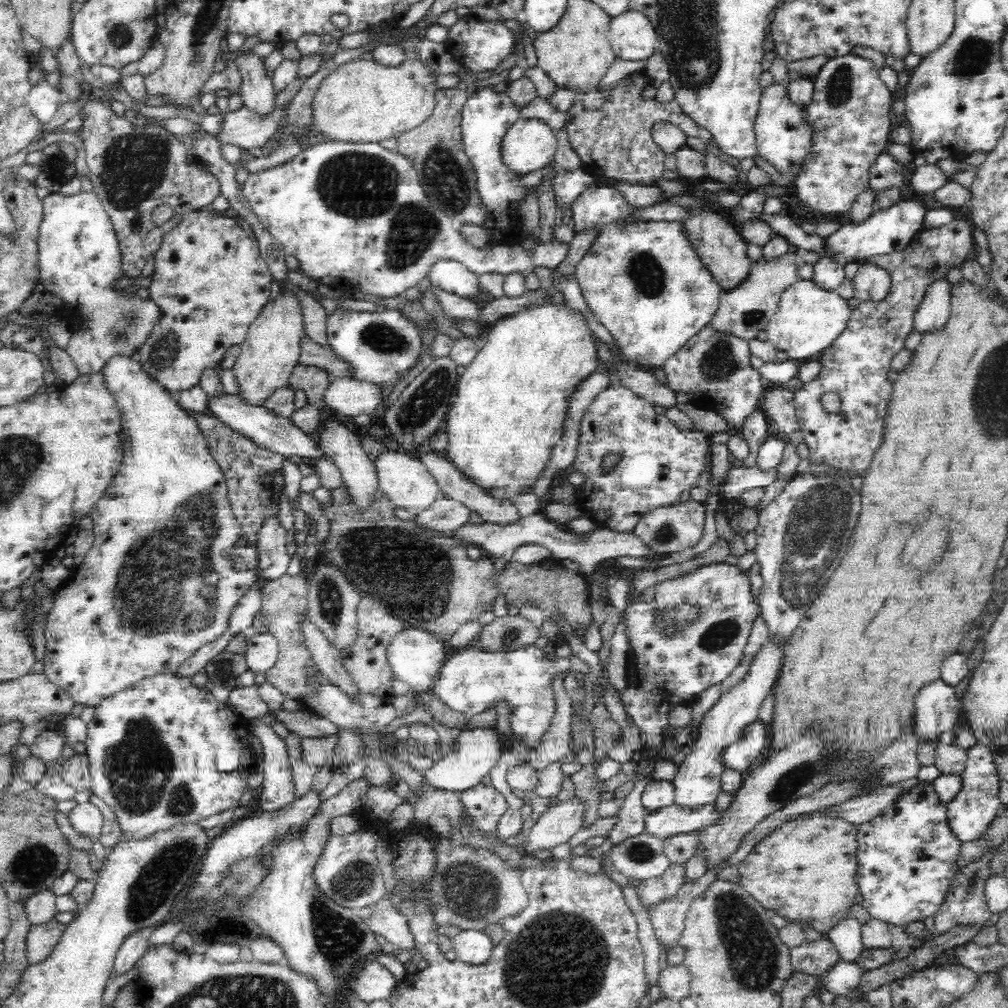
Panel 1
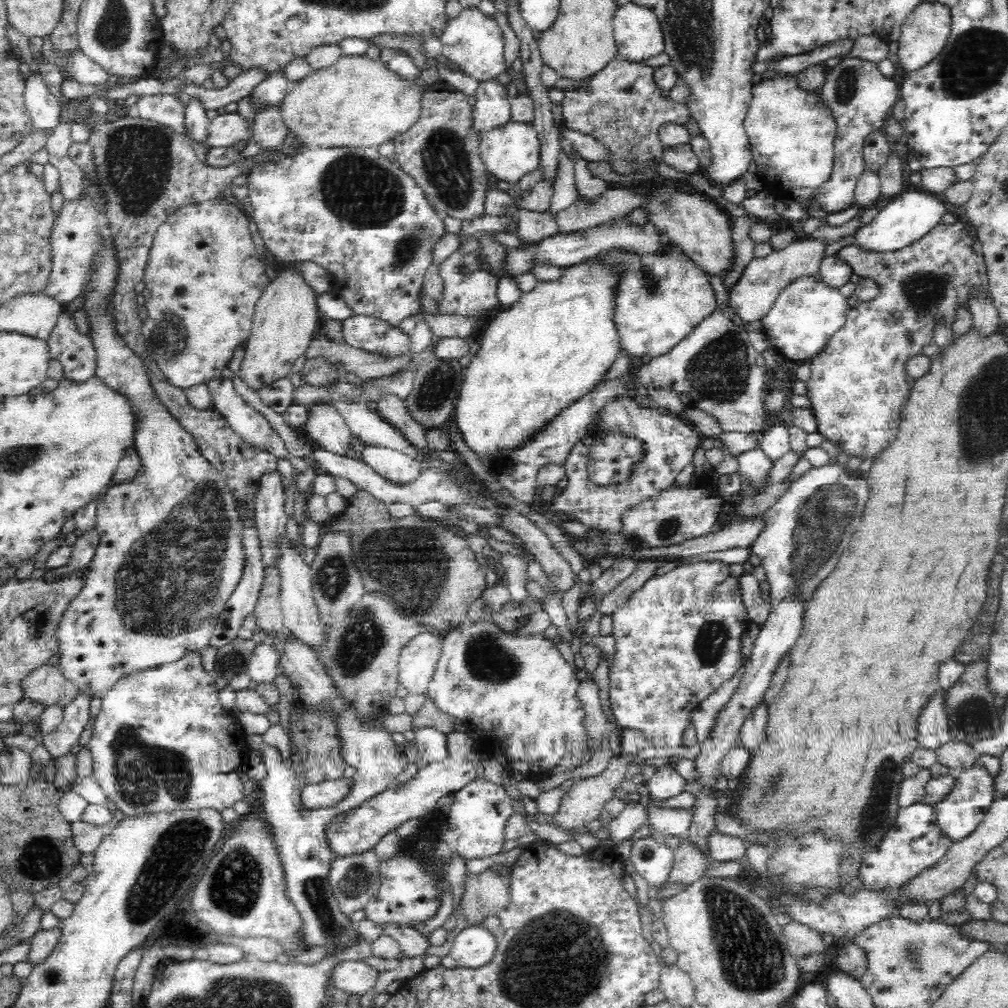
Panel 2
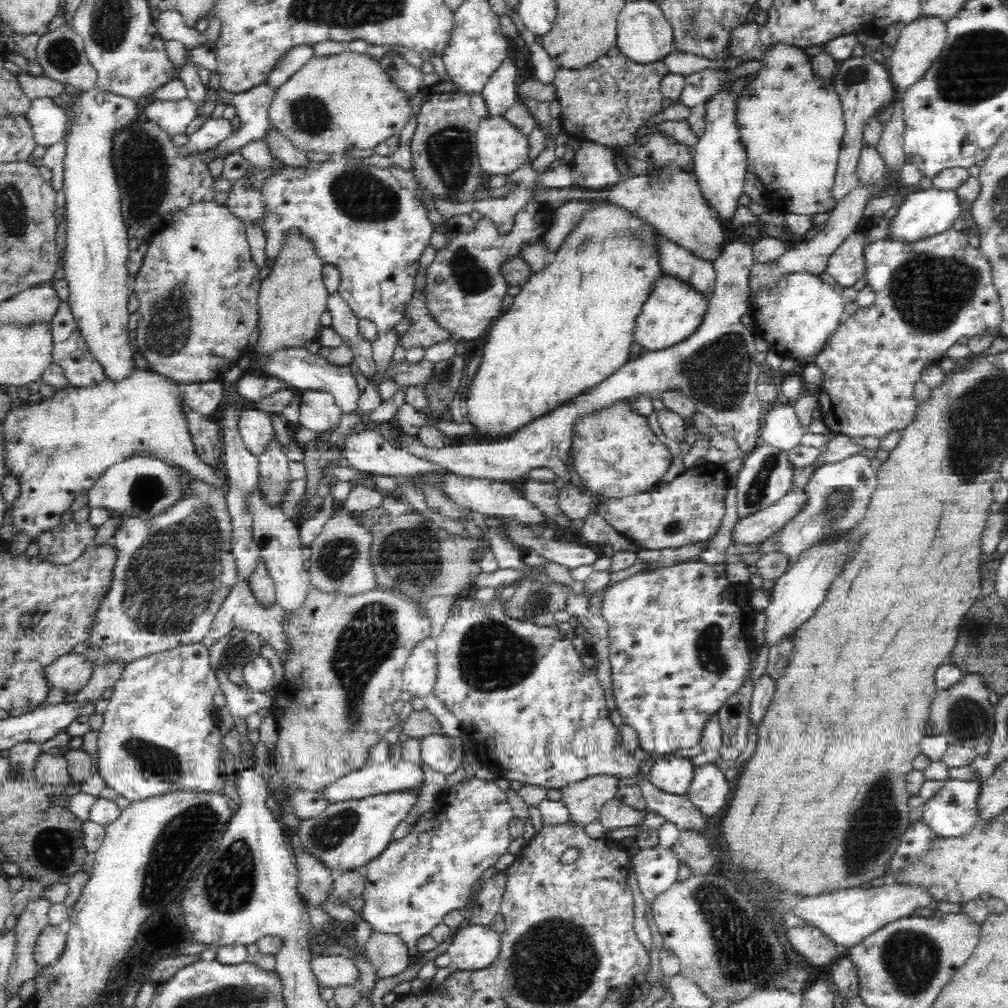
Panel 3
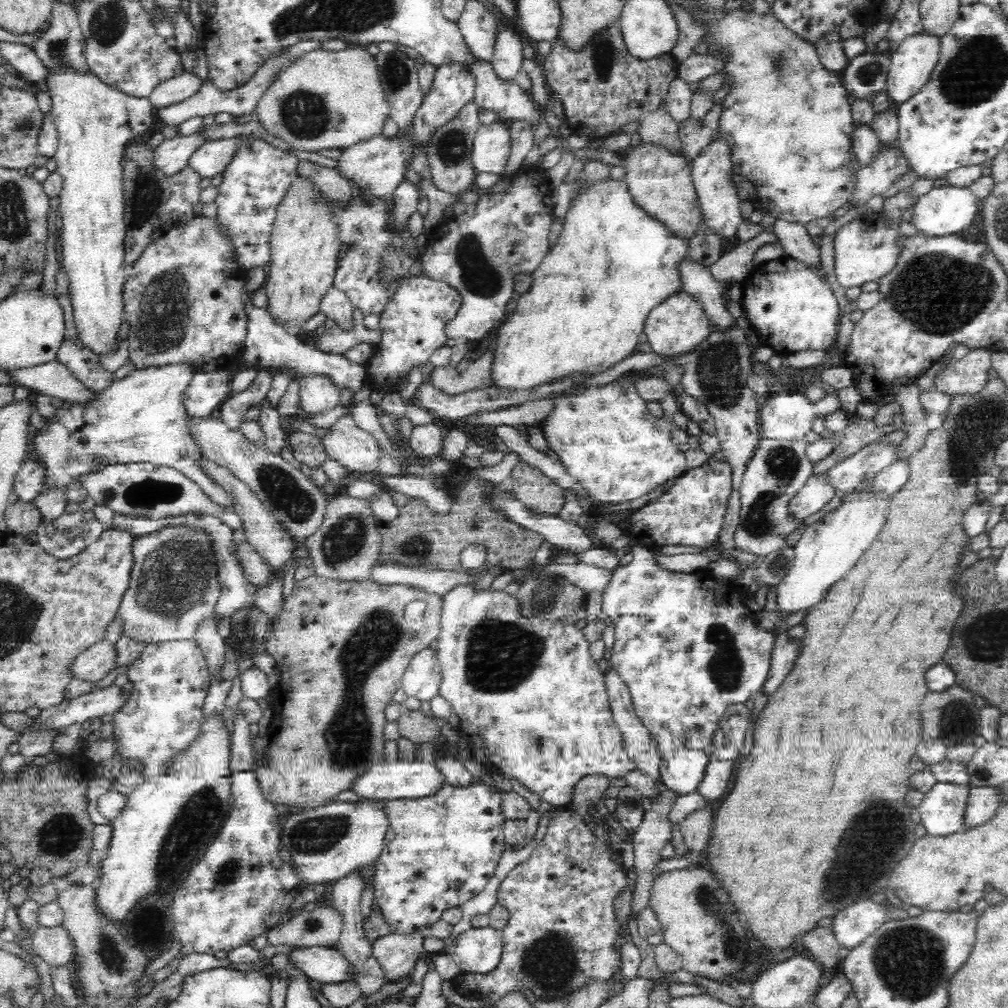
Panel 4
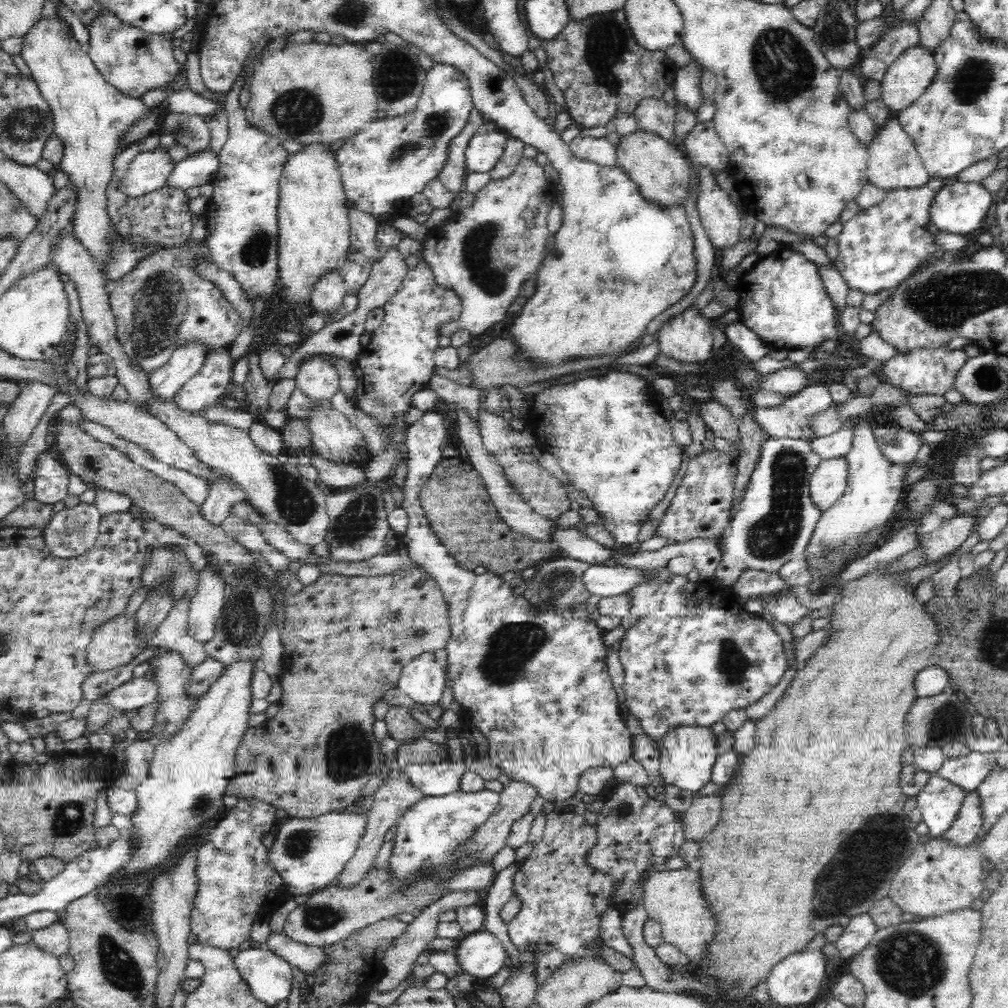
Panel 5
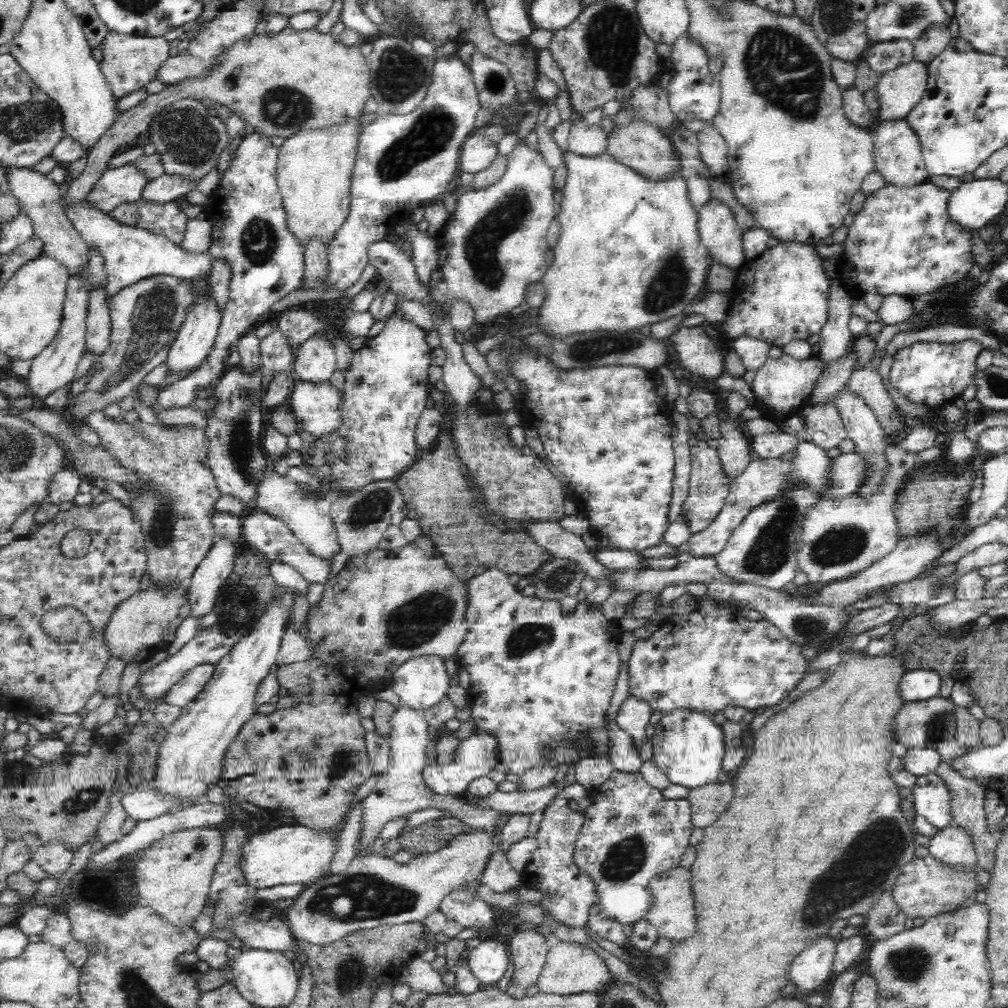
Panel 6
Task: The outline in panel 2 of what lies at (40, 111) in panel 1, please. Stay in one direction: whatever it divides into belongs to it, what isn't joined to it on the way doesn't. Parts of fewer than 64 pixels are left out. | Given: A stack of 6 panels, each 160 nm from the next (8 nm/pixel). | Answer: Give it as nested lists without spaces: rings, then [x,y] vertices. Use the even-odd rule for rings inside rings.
[[[30,75],[25,82],[25,108],[35,128],[55,128],[60,118],[60,101],[50,91],[52,84]]]

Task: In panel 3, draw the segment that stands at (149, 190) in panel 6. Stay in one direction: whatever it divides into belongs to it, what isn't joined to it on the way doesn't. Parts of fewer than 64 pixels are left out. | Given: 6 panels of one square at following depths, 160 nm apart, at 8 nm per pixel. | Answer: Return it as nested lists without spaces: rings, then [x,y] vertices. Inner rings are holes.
[[[260,84],[246,92],[233,94],[222,88],[218,89],[220,100],[235,106],[240,128],[232,131],[223,141],[210,149],[210,160],[222,160],[234,152],[239,152],[250,142],[264,142],[268,138],[270,125],[267,108],[272,102],[275,90]]]

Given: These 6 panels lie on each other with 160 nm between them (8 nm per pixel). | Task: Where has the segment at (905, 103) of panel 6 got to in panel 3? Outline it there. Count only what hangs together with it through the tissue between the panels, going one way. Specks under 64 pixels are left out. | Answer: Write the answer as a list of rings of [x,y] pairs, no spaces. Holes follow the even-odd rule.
[[[921,16],[916,18],[906,28],[902,30],[896,44],[893,47],[894,52],[890,56],[890,68],[888,68],[889,78],[893,84],[897,97],[900,97],[920,78],[926,74],[926,70],[932,67],[932,64],[941,56],[942,50],[947,39],[947,30],[945,24],[932,18],[931,16]]]

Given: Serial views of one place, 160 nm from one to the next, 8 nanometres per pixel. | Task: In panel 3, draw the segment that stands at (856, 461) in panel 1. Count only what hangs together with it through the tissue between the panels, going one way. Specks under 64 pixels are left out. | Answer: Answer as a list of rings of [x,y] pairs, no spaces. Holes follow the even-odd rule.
[[[955,229],[946,230],[942,234],[923,238],[916,242],[894,239],[887,237],[876,240],[868,244],[864,250],[867,258],[867,270],[864,272],[863,279],[868,286],[876,293],[876,300],[868,308],[859,308],[854,314],[845,316],[840,326],[831,334],[826,342],[826,346],[811,359],[816,366],[823,372],[823,382],[819,388],[819,402],[822,421],[826,428],[834,435],[845,435],[847,437],[876,437],[879,440],[886,437],[890,432],[902,432],[908,427],[915,418],[919,403],[914,398],[914,384],[921,380],[920,376],[924,370],[930,366],[938,365],[942,358],[946,357],[947,350],[958,342],[958,338],[984,337],[986,334],[997,337],[1001,335],[1000,326],[1002,326],[1002,305],[1000,304],[999,294],[992,278],[992,265],[979,248],[975,248],[963,231]]]

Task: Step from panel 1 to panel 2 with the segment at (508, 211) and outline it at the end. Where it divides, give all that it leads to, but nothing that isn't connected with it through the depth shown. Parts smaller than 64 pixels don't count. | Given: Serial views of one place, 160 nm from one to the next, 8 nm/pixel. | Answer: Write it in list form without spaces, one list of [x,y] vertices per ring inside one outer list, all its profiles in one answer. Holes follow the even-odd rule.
[[[494,79],[482,81],[472,101],[472,131],[476,135],[503,127],[511,121],[511,97]]]

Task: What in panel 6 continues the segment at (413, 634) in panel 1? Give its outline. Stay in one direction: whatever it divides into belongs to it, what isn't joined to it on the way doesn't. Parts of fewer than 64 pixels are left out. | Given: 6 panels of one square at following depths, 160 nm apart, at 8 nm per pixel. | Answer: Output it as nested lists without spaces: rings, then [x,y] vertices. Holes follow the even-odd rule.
[[[435,654],[409,658],[393,672],[391,682],[400,702],[419,712],[446,697],[451,684],[444,659]]]

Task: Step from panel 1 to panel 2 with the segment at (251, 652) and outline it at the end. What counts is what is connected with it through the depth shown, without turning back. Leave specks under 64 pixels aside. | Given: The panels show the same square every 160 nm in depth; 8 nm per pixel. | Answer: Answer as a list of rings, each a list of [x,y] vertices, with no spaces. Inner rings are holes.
[[[266,638],[266,640],[254,646],[254,652],[252,652],[248,662],[247,674],[254,682],[273,682],[279,676],[278,663],[279,656],[273,647],[273,641]]]

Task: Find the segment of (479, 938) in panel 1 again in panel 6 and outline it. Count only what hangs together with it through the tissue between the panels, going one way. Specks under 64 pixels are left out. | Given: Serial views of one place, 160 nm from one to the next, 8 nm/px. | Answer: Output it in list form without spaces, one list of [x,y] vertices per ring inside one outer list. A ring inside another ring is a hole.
[[[484,940],[468,954],[468,966],[479,984],[496,984],[508,969],[511,958],[507,948],[494,940]]]

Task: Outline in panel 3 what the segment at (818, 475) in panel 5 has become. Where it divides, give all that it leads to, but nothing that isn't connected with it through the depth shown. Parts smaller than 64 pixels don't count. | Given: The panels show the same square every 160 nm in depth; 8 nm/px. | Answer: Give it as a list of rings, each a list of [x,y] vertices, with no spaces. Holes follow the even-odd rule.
[[[794,487],[770,506],[746,518],[738,518],[732,531],[732,540],[736,544],[757,544],[781,532],[788,522],[798,516],[808,506],[810,495],[804,488]]]

